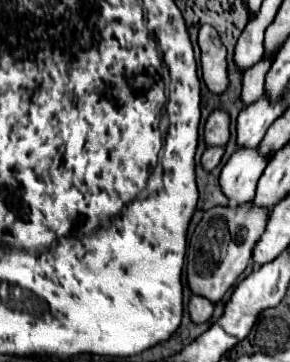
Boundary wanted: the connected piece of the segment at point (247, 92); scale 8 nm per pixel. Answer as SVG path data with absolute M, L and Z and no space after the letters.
M260 60L256 66L252 66L250 70L244 72L242 76L242 94L240 94L240 102L244 106L254 104L258 98L262 98L264 94L264 76L270 70L270 60Z

